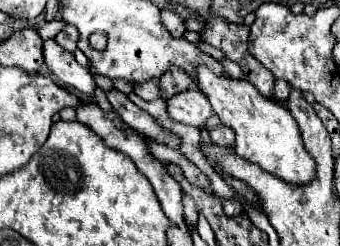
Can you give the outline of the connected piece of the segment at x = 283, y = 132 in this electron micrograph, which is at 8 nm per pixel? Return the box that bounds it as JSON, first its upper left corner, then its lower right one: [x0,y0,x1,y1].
[195,66,315,186]

